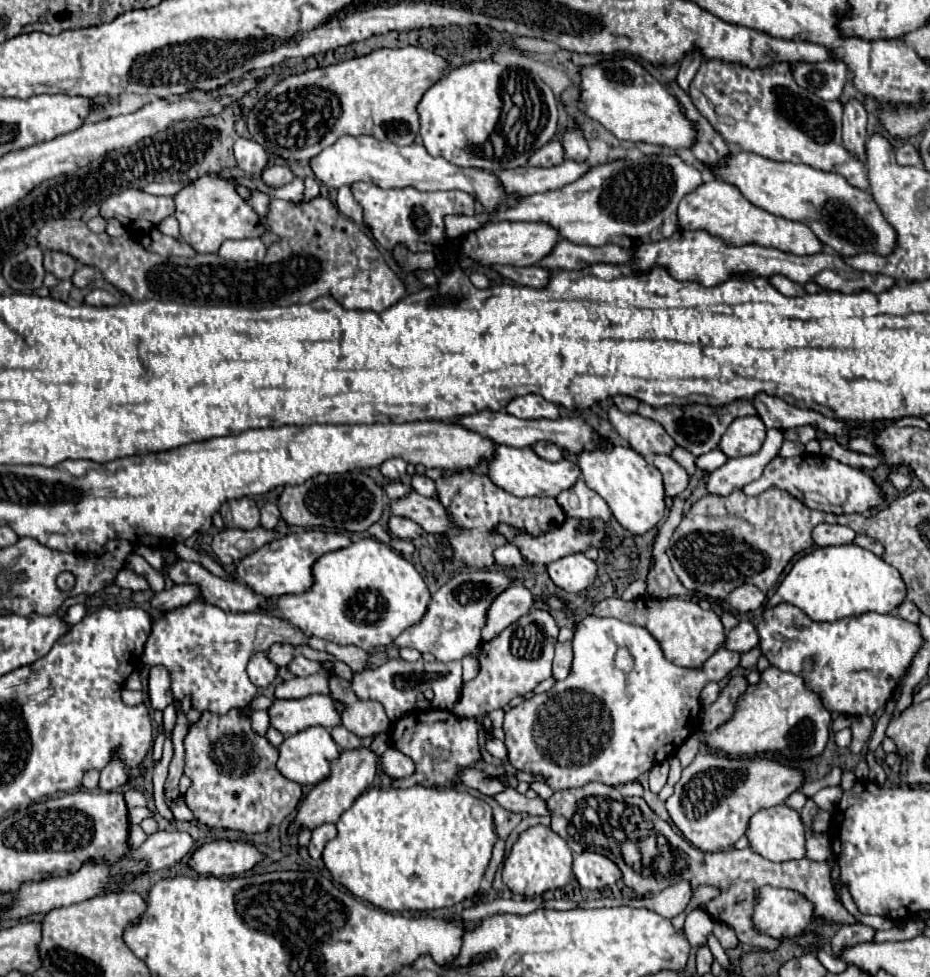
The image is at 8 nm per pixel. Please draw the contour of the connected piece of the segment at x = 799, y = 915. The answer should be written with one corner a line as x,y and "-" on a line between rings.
763,887
753,909
753,925
775,939
791,937
799,939
801,945
811,945
815,937
805,935
813,923
811,915
813,905
803,895
787,889

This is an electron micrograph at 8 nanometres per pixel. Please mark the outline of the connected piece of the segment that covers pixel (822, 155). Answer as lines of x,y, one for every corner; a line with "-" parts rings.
703,61
689,87
689,97
697,107
697,95
705,97
717,115
715,131
727,145
763,155
773,161
807,163
821,171
839,173
849,185
867,189
867,169
855,161
841,145
841,113
843,103
823,101
815,93
799,87
791,75
789,63
773,63
749,69
739,63

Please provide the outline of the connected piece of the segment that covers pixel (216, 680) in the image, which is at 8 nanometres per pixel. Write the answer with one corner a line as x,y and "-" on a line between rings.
191,601
189,605
181,605
155,619
145,641
141,661
149,667
161,665
169,671
173,703
163,711
163,731
159,731
152,747
154,761
161,760
165,739
175,727
177,701
181,701
185,695
191,695
193,709
201,713
211,711
217,715
225,715
235,707
243,707
257,695
257,687
245,673
249,659
261,651
267,651
275,643
301,645
305,639
307,635
295,629
295,625
273,615
251,611
231,613
215,609
215,605
203,605
203,601

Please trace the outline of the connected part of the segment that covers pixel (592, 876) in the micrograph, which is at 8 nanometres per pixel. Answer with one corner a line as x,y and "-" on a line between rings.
583,851
573,861
573,875
577,877
577,881
583,889
595,891
595,889
603,889
607,885
617,883
619,867
611,859
599,855
599,853

